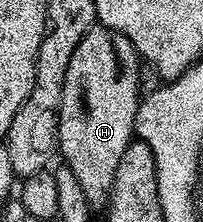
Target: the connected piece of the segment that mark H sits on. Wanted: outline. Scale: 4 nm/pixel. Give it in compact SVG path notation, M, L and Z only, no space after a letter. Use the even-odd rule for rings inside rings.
M95 23L80 39L80 47L72 51L68 75L64 79L64 95L58 108L58 147L61 160L80 179L84 195L91 206L109 202L112 179L120 155L135 136L134 120L140 100L138 70L140 58L132 43L114 29Z

